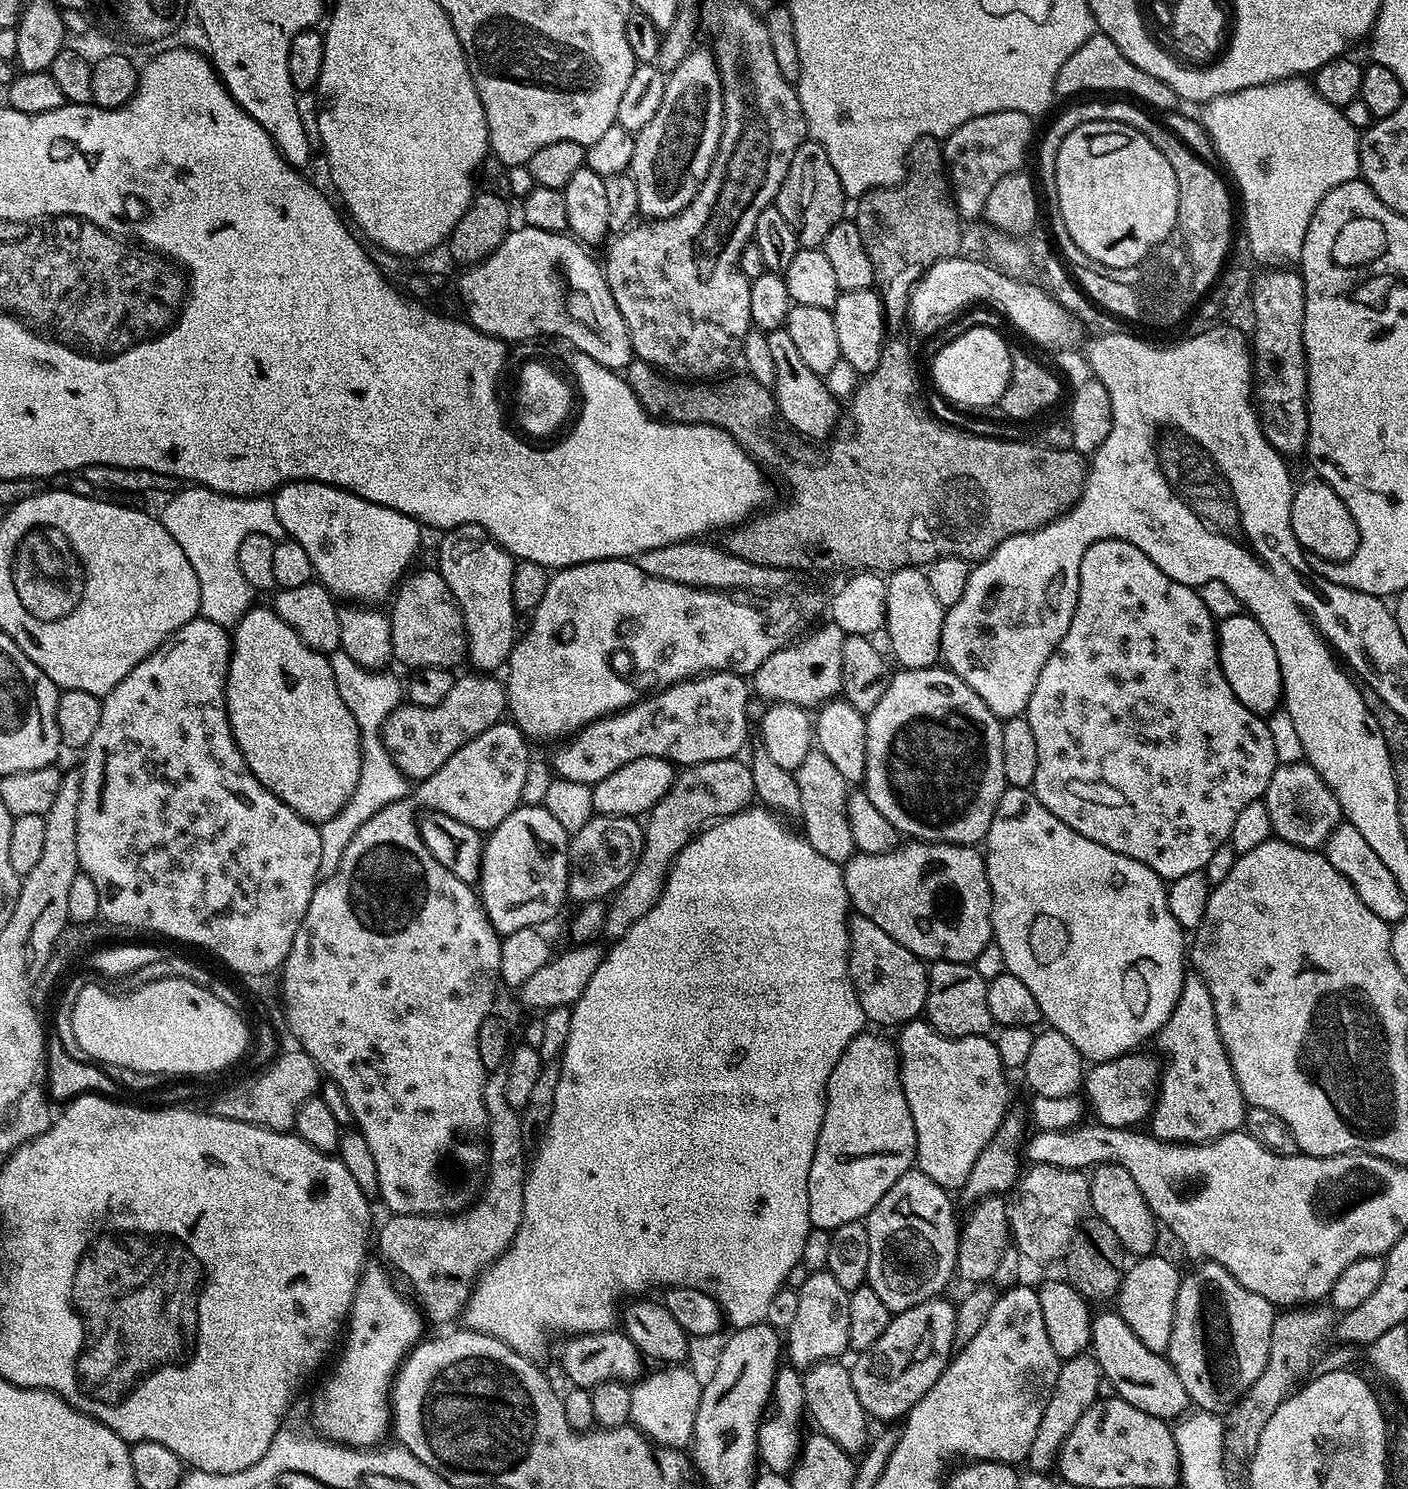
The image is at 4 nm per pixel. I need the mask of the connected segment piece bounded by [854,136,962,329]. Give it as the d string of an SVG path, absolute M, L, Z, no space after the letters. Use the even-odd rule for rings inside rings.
M923 136L916 141L906 161L907 172L900 184L889 188L875 188L873 192L859 197L854 213L858 226L858 234L862 238L862 246L866 246L866 254L870 258L870 266L874 266L874 288L880 294L880 301L884 304L884 315L889 329L900 328L906 324L908 315L908 300L912 296L912 289L924 277L926 270L934 266L939 260L946 260L961 251L960 227L962 221L956 201L952 199L950 181L945 172L942 144L935 136Z

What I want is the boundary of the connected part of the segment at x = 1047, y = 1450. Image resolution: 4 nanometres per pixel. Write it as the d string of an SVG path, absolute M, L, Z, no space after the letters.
M1091 1354L1075 1356L1061 1363L1058 1370L1058 1382L1054 1382L1050 1402L1046 1402L1046 1410L1042 1410L1042 1422L1038 1422L1034 1442L1030 1442L1027 1467L1032 1467L1036 1472L1048 1472L1056 1468L1062 1442L1070 1438L1070 1430L1074 1430L1078 1418L1082 1418L1082 1414L1086 1414L1086 1410L1090 1410L1090 1406L1096 1403L1100 1396L1101 1379L1100 1367Z

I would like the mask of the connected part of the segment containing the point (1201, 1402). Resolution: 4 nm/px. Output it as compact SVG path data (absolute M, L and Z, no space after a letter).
M1211 1262L1201 1263L1192 1273L1180 1281L1174 1326L1170 1334L1170 1346L1166 1353L1174 1366L1182 1386L1186 1386L1189 1401L1201 1412L1224 1414L1233 1408L1258 1376L1266 1370L1267 1356L1270 1354L1270 1332L1273 1329L1277 1309L1262 1294L1246 1290L1222 1266Z

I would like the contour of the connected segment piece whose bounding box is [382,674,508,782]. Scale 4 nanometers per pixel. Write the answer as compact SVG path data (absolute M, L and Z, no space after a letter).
M472 674L476 676L456 676L454 690L438 702L438 706L414 706L407 702L395 708L384 723L384 744L394 758L396 765L404 771L409 781L419 782L430 778L454 750L466 746L470 738L478 738L482 730L501 723L508 707L508 689L503 679L495 680L492 674Z

